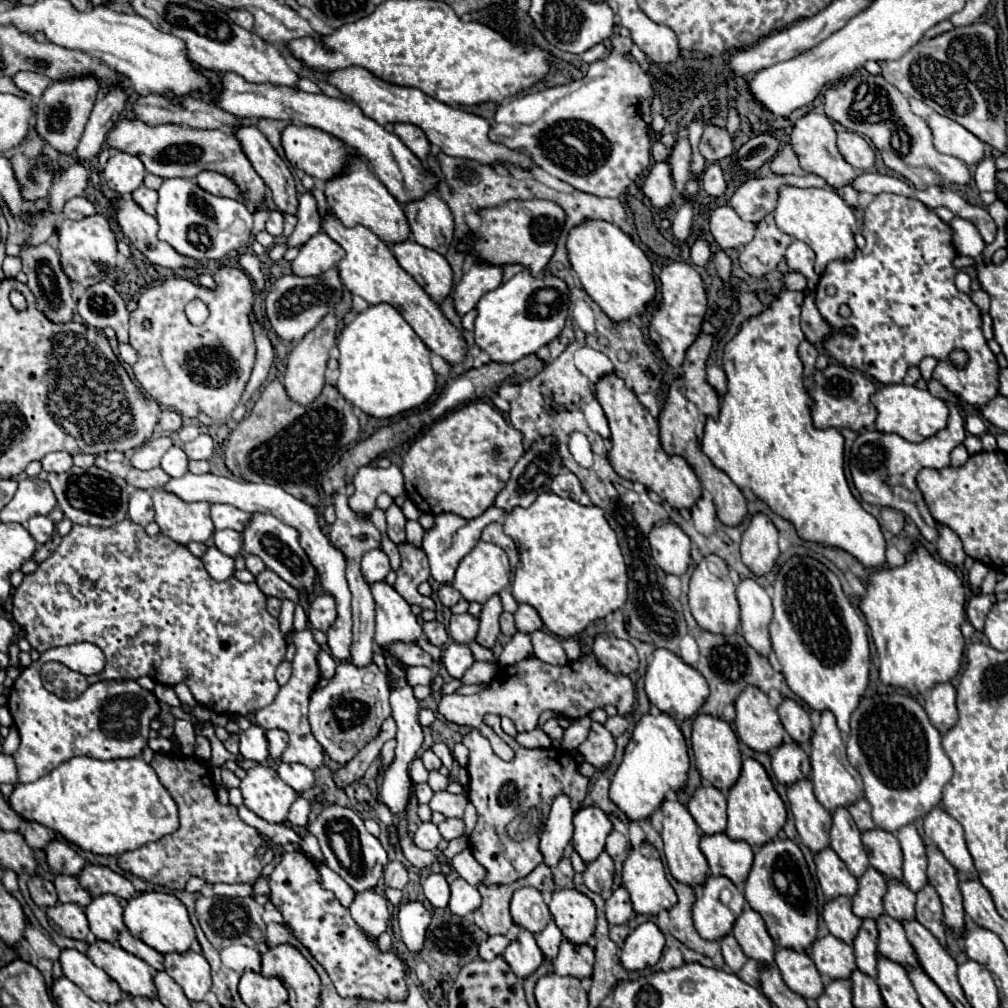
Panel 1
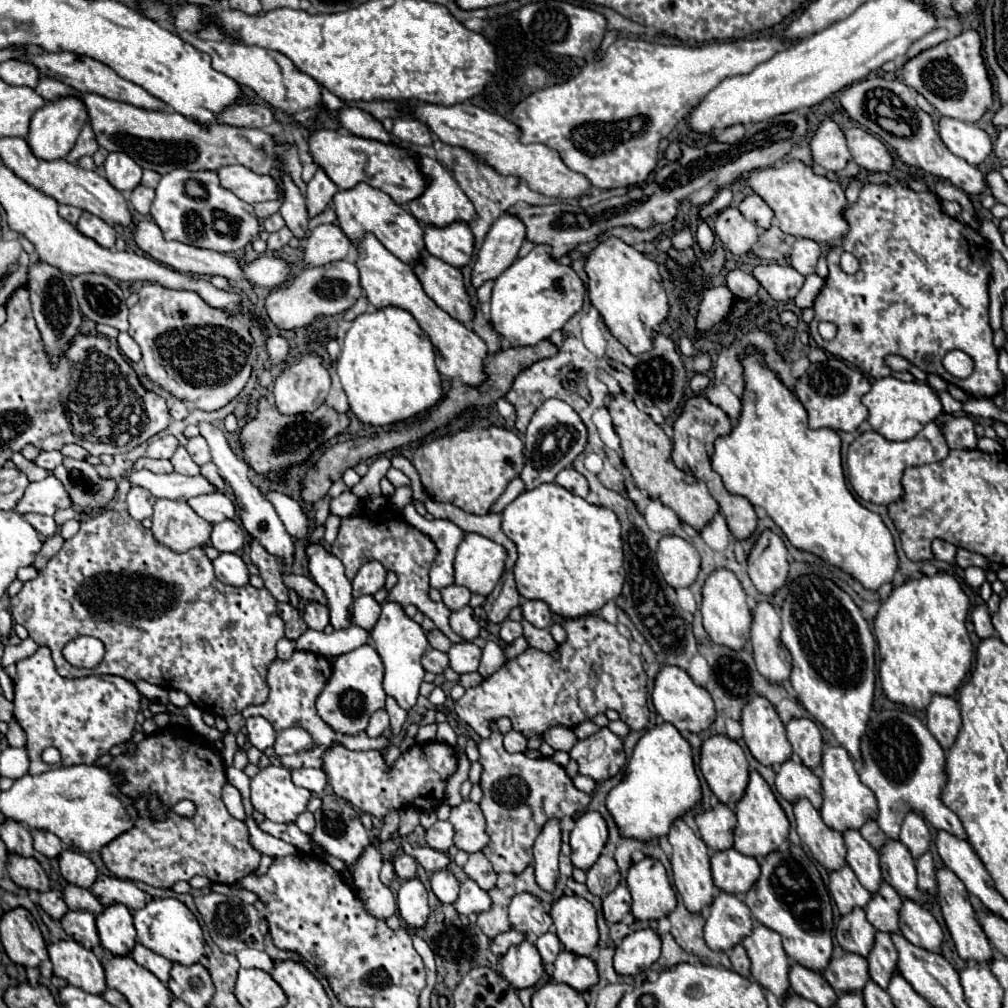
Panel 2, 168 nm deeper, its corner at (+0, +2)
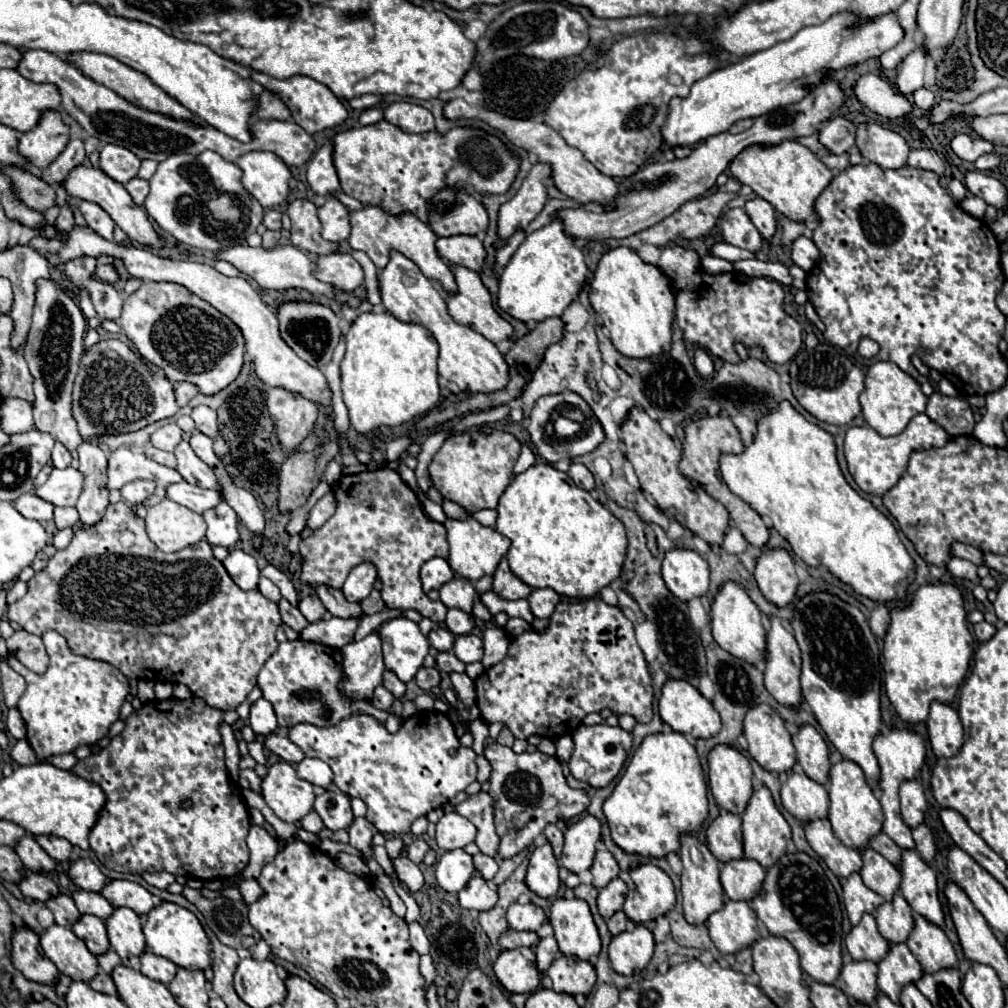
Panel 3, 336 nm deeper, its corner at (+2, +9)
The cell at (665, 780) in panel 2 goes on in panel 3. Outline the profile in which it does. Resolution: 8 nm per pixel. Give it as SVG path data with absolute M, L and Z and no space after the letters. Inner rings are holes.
M678 732L670 734L650 734L644 738L640 748L634 752L624 776L616 784L612 796L604 802L604 816L610 826L610 836L626 854L640 854L646 858L664 858L666 854L680 852L680 836L696 834L708 818L708 786L704 780L704 770L700 766L696 748Z

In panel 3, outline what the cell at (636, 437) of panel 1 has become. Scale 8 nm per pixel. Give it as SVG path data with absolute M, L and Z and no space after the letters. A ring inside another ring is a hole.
M634 408L630 410L626 424L622 424L622 440L626 444L628 460L634 466L642 490L654 498L658 508L670 512L676 522L706 540L710 546L720 546L730 526L728 510L704 490L692 486L692 482L680 474L678 462L682 460L682 450L676 448L674 440L660 428L660 424L648 418L644 410Z

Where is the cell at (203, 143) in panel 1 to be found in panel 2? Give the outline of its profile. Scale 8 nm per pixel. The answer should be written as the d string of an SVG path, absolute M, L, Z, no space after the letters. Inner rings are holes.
M42 77L36 93L42 95L46 101L54 101L64 95L76 95L84 101L88 107L90 123L96 133L96 141L106 151L124 151L130 155L142 169L152 169L160 175L176 169L188 169L188 171L216 171L224 165L244 165L250 171L258 175L268 175L274 169L274 163L278 161L280 153L286 147L274 145L272 137L264 133L262 129L240 129L232 125L212 123L202 125L194 119L188 119L180 113L164 113L164 111L150 111L140 109L128 103L112 101L94 93L78 93L76 89L56 81Z

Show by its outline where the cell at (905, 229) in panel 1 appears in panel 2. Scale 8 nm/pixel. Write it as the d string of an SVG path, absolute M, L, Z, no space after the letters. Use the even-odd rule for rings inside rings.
M902 183L862 185L858 201L844 211L844 217L850 225L850 233L830 251L830 275L826 277L822 291L814 301L816 317L810 323L810 335L818 343L818 347L852 363L874 379L896 377L900 381L912 381L912 375L908 371L892 371L884 363L884 357L900 355L922 371L940 375L972 397L980 399L998 395L1004 389L1004 375L998 369L998 349L992 343L992 329L988 325L988 241L982 239L972 227L962 225L954 217L942 213L940 201L932 191L916 193ZM842 251L850 251L860 261L860 269L854 275L848 275L840 269ZM820 321L830 321L838 327L838 335L832 341L824 341L818 335ZM950 349L962 349L974 359L974 373L968 379L952 377L942 367L942 357Z

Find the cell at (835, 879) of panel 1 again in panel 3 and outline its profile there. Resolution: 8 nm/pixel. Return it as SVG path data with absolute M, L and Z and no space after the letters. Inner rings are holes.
M852 874L846 882L844 882L844 904L846 904L846 912L850 916L850 922L856 926L860 922L860 918L864 914L874 914L876 908L880 904L884 904L886 900L880 898L876 892L872 892L870 888L864 886L860 874Z

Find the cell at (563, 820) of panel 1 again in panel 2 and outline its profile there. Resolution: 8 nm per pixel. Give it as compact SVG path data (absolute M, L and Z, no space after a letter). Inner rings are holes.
M550 819L534 843L534 867L536 881L544 891L554 891L558 879L558 857L560 857L560 819Z

